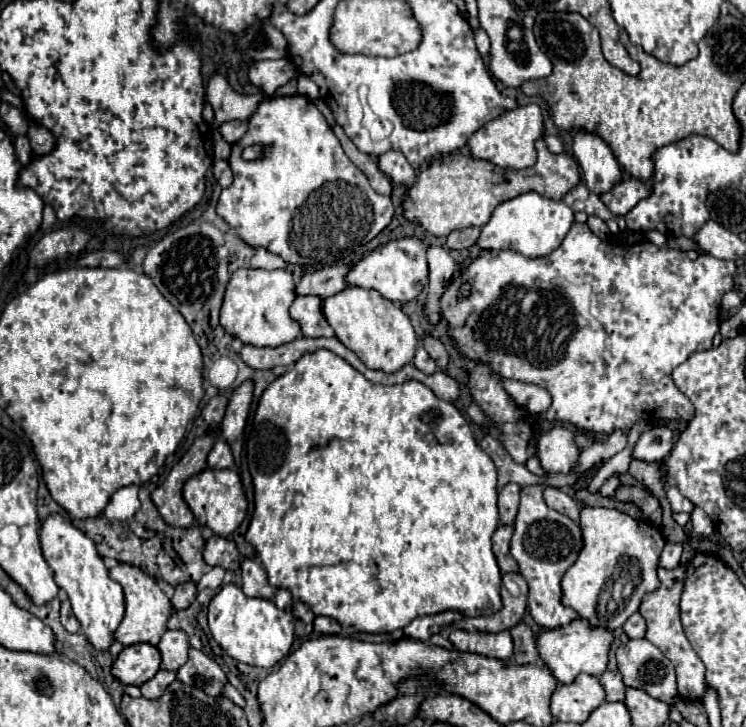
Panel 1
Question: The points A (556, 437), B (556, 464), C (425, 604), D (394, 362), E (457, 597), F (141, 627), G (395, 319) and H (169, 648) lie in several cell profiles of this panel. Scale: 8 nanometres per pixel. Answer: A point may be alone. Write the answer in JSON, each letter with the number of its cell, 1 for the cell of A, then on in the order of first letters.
{"A":1,"B":1,"C":2,"D":3,"E":2,"F":4,"G":3,"H":5}

